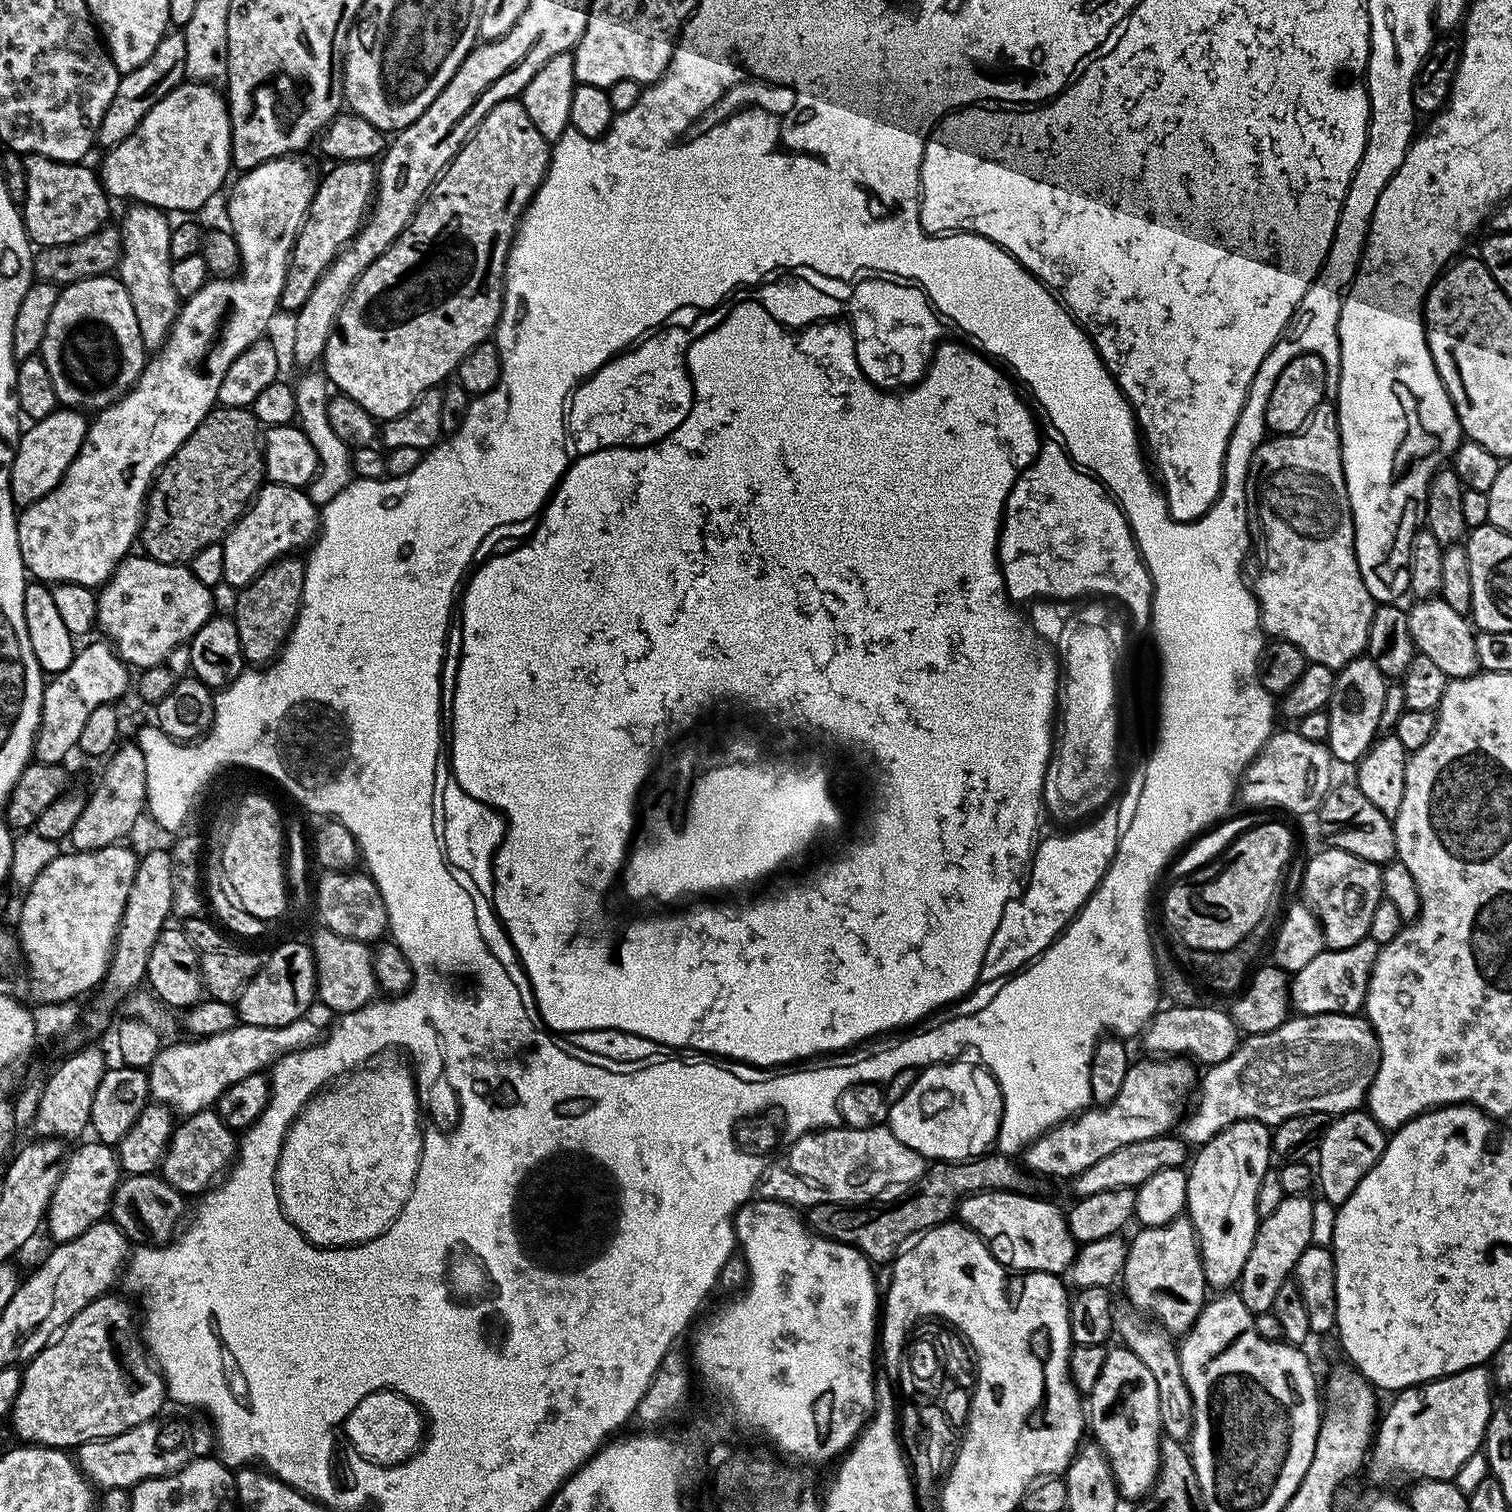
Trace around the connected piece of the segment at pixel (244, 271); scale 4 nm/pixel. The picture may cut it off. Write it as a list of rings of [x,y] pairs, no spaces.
[[[300,154],[275,156],[273,160],[239,173],[240,177],[228,196],[227,224],[238,242],[241,263],[239,273],[209,279],[202,290],[198,290],[198,294],[187,297],[181,303],[164,344],[145,363],[136,385],[121,400],[95,413],[74,462],[70,462],[58,486],[54,486],[50,494],[38,498],[38,502],[27,505],[19,513],[16,521],[18,546],[29,577],[52,586],[81,584],[96,590],[110,579],[116,565],[133,551],[148,490],[156,473],[176,453],[178,446],[190,438],[190,434],[208,417],[209,412],[217,407],[218,386],[222,386],[222,378],[226,370],[230,370],[230,362],[234,362],[234,358],[238,358],[238,354],[242,354],[250,342],[261,339],[267,333],[264,331],[268,323],[278,313],[296,235],[308,216],[308,208],[318,185],[317,177],[312,177],[304,158]]]

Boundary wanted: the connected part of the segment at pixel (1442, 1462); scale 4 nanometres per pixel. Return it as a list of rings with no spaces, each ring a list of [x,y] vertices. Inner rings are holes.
[[[1487,1367],[1467,1368],[1456,1372],[1453,1376],[1439,1376],[1437,1380],[1429,1380],[1427,1384],[1416,1384],[1413,1388],[1401,1388],[1395,1393],[1396,1401],[1388,1408],[1388,1413],[1381,1415],[1378,1420],[1378,1427],[1374,1432],[1374,1443],[1370,1448],[1370,1460],[1372,1464],[1372,1476],[1376,1480],[1388,1480],[1391,1476],[1405,1476],[1408,1482],[1419,1482],[1421,1480],[1451,1480],[1455,1481],[1458,1470],[1462,1470],[1462,1462],[1470,1458],[1475,1452],[1481,1451],[1484,1437],[1488,1434],[1488,1422],[1494,1411],[1494,1381],[1491,1371]]]

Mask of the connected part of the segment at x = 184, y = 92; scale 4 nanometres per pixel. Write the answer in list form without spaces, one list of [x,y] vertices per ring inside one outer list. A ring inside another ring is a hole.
[[[185,82],[138,122],[134,134],[103,153],[100,182],[109,197],[173,212],[196,212],[216,196],[232,162],[232,123],[225,93],[211,83]]]

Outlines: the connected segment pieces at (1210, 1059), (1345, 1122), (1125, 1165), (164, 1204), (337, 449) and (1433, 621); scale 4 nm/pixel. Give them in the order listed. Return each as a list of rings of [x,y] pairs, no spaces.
[[[1199,1003],[1192,1004],[1188,1008],[1179,1006],[1168,1006],[1168,1009],[1157,1011],[1156,1015],[1148,1022],[1148,1027],[1142,1033],[1144,1040],[1145,1053],[1151,1054],[1156,1058],[1191,1058],[1204,1066],[1211,1066],[1218,1062],[1226,1062],[1230,1054],[1239,1046],[1242,1033],[1236,1026],[1236,1021],[1232,1019],[1227,1011],[1220,1008],[1200,1008]]]
[[[1357,1110],[1337,1115],[1324,1130],[1324,1137],[1318,1145],[1320,1165],[1314,1168],[1314,1176],[1318,1181],[1318,1192],[1332,1203],[1339,1206],[1354,1194],[1358,1182],[1374,1170],[1374,1166],[1382,1158],[1384,1147],[1388,1145],[1386,1130],[1367,1110]]]
[[[1165,1134],[1142,1142],[1128,1143],[1077,1175],[1072,1184],[1077,1197],[1088,1196],[1110,1189],[1137,1188],[1146,1178],[1152,1178],[1163,1168],[1184,1168],[1190,1160],[1190,1145],[1179,1135]]]
[[[159,1174],[124,1176],[112,1195],[110,1219],[133,1245],[159,1246],[177,1235],[180,1219],[184,1216],[184,1203],[184,1193],[174,1190],[174,1186]]]
[[[308,370],[300,375],[302,376],[294,384],[298,426],[313,443],[320,462],[320,469],[306,491],[311,501],[317,507],[323,508],[352,481],[351,451],[330,427],[328,412],[330,385],[327,376],[320,370]]]
[[[1438,596],[1425,597],[1414,603],[1416,604],[1407,611],[1413,647],[1421,655],[1433,659],[1433,663],[1437,664],[1449,679],[1475,675],[1480,668],[1477,662],[1476,637],[1467,617],[1451,609]]]

